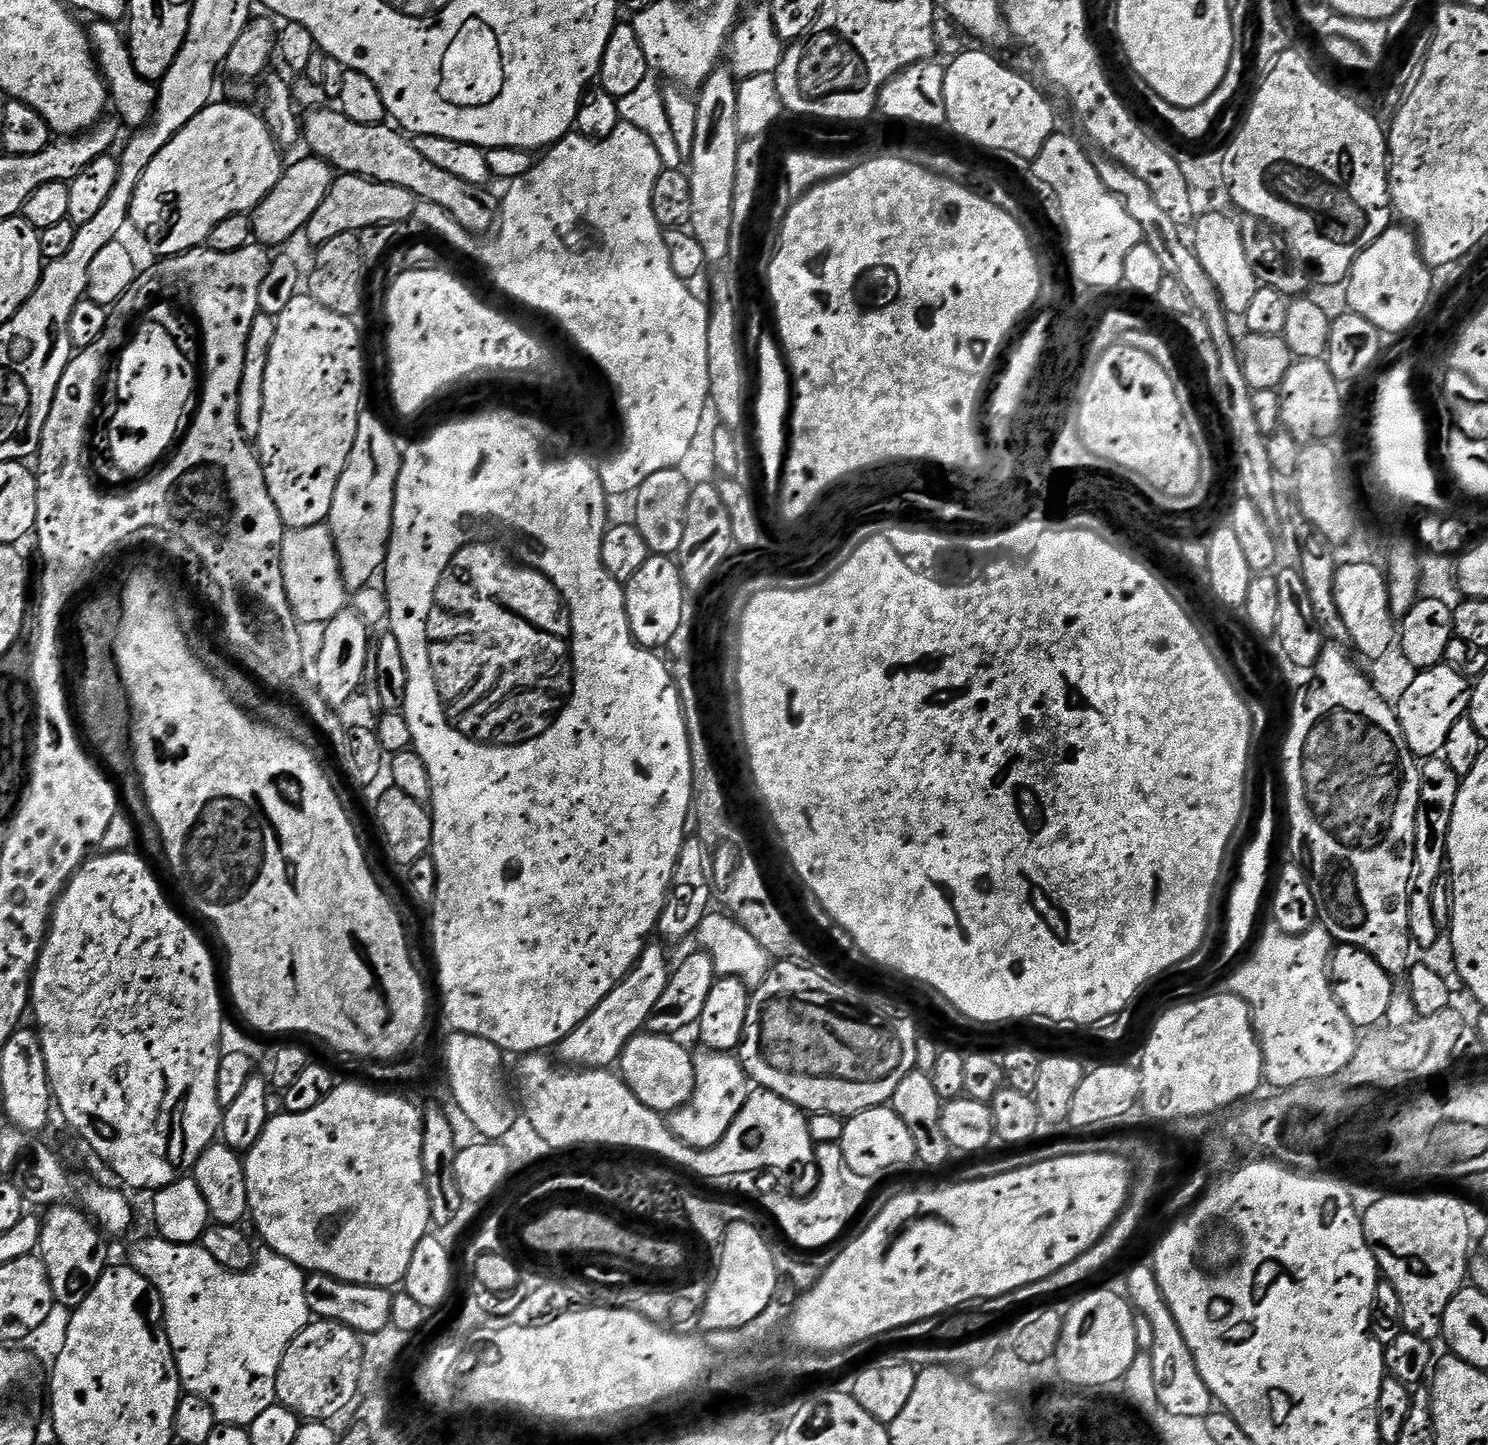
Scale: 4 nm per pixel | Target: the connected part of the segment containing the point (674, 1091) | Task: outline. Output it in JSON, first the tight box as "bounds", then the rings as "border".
{"bounds":[618,1034,696,1114],"border":[[[641,1034],[625,1046],[618,1061],[618,1075],[636,1095],[638,1102],[661,1114],[677,1112],[694,1094],[696,1071],[693,1053],[687,1052],[678,1041],[670,1036]]]}

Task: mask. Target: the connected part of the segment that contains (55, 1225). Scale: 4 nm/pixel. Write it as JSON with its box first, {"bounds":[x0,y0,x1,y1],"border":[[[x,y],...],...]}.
{"bounds":[38,1204,109,1310],"border":[[[58,1204],[49,1207],[45,1212],[48,1213],[43,1213],[42,1216],[42,1234],[40,1235],[38,1255],[40,1261],[46,1266],[46,1274],[50,1278],[53,1301],[59,1307],[61,1304],[62,1307],[68,1308],[67,1310],[74,1310],[82,1302],[86,1302],[90,1290],[94,1290],[98,1278],[104,1269],[109,1267],[108,1248],[104,1245],[106,1236],[92,1217],[71,1204]]]}

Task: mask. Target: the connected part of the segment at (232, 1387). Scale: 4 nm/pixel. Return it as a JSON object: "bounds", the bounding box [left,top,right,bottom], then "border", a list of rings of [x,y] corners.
{"bounds":[127,1234,313,1428],"border":[[[156,1234],[153,1235],[153,1240],[138,1241],[133,1246],[132,1253],[128,1256],[127,1263],[130,1267],[138,1270],[138,1274],[145,1276],[160,1291],[160,1297],[164,1303],[164,1329],[168,1335],[176,1369],[180,1375],[181,1389],[187,1395],[202,1398],[202,1402],[206,1402],[206,1406],[210,1406],[210,1410],[214,1410],[214,1418],[217,1424],[236,1424],[240,1428],[247,1428],[254,1422],[254,1418],[258,1418],[258,1414],[270,1410],[270,1406],[277,1403],[276,1379],[278,1378],[278,1366],[282,1366],[282,1358],[286,1354],[290,1342],[294,1342],[294,1338],[298,1338],[301,1330],[313,1319],[310,1306],[306,1306],[306,1273],[304,1269],[299,1268],[294,1262],[282,1258],[282,1254],[271,1250],[263,1251],[260,1250],[255,1253],[252,1268],[244,1272],[231,1272],[230,1269],[219,1265],[214,1260],[213,1255],[209,1254],[201,1243],[175,1244],[174,1242],[166,1242],[159,1234]]]}

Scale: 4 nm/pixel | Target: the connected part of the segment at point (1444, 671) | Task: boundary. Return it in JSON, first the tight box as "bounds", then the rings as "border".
{"bounds":[1394,663,1471,758],"border":[[[1446,663],[1417,671],[1414,682],[1406,689],[1406,694],[1394,704],[1400,729],[1406,738],[1406,746],[1413,756],[1431,758],[1443,753],[1446,738],[1454,727],[1454,722],[1468,715],[1471,693],[1469,677],[1462,675]]]}

